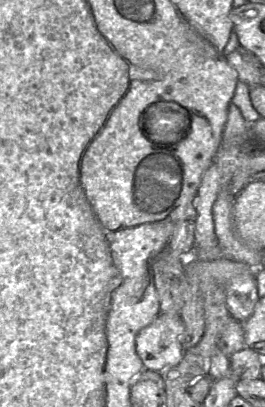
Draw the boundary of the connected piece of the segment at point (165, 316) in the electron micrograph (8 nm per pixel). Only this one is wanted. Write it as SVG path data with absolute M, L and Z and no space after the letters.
M160 313L135 339L136 352L145 369L160 372L180 363L185 325L178 314Z

